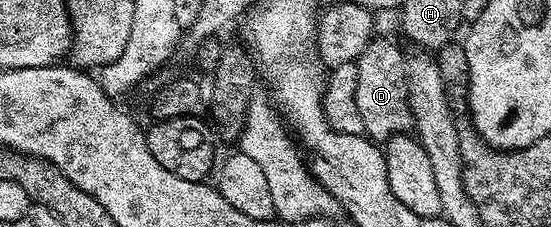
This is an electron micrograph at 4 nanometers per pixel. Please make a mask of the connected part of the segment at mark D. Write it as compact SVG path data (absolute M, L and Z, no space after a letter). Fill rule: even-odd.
M372 39L357 61L357 110L363 119L363 132L376 142L386 142L395 133L412 127L407 99L407 56L391 40Z

